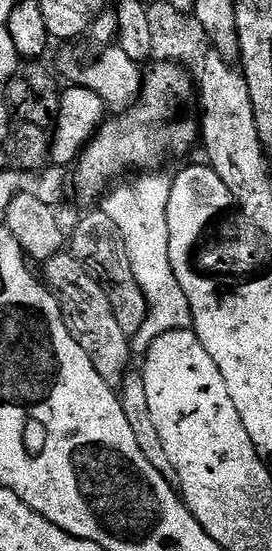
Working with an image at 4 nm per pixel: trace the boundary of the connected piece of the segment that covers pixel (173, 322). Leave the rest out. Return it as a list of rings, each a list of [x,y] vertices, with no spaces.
[[[153,169],[125,178],[117,182],[102,199],[106,217],[110,217],[110,221],[122,229],[122,241],[126,241],[134,281],[138,281],[148,306],[142,329],[138,329],[138,333],[130,339],[132,353],[136,357],[147,355],[150,345],[154,345],[162,333],[183,331],[192,326],[190,301],[186,301],[186,293],[182,293],[182,285],[178,285],[178,277],[174,277],[174,268],[170,265],[170,225],[166,225],[166,209],[170,209],[173,176],[162,170]]]

